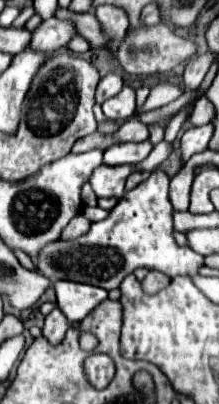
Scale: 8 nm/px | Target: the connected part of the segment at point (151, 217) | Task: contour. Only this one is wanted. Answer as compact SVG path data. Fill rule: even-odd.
M157 169L151 177L127 191L125 197L113 207L107 219L93 223L89 233L73 241L55 241L43 247L39 253L37 269L49 281L69 279L79 283L89 283L103 287L107 291L117 289L125 275L133 273L137 267L155 269L167 277L187 275L191 279L199 277L203 261L175 261L175 239L173 239L173 205L169 201L169 177L165 171Z

